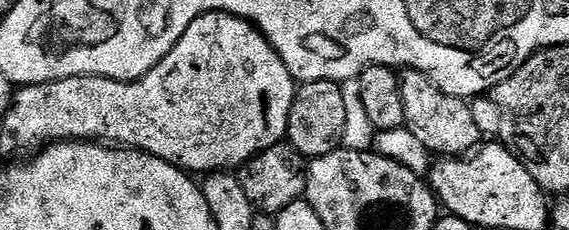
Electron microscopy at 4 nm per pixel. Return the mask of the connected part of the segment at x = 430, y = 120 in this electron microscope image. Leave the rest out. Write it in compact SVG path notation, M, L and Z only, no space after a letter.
M414 68L400 76L400 98L404 98L404 126L416 134L419 142L438 158L462 158L473 153L483 143L480 126L472 118L469 103L463 97L444 94L430 83L430 77Z

